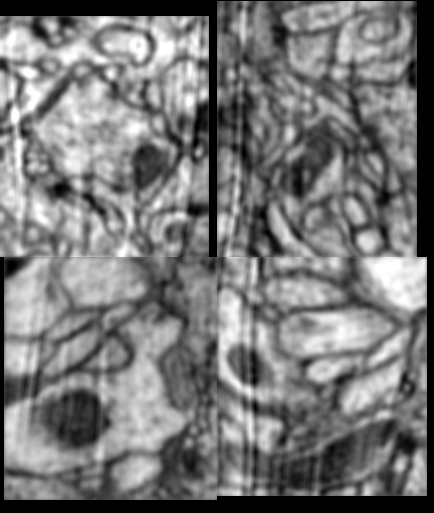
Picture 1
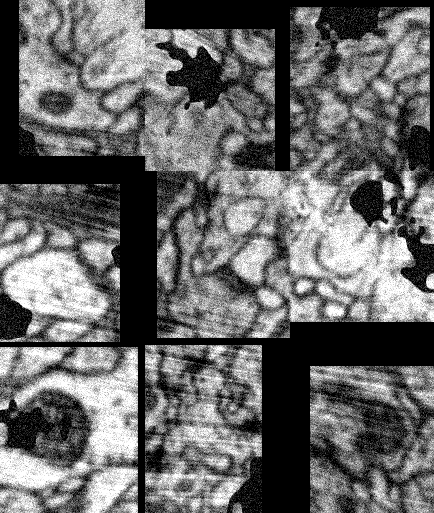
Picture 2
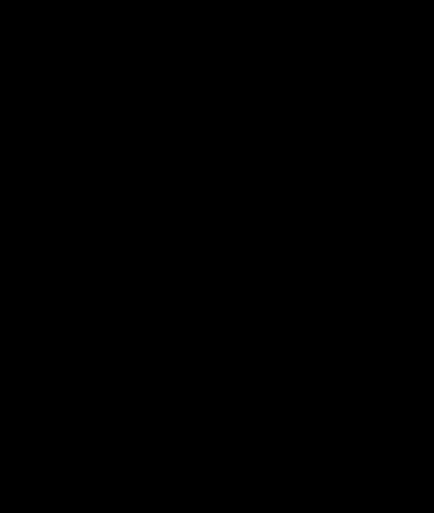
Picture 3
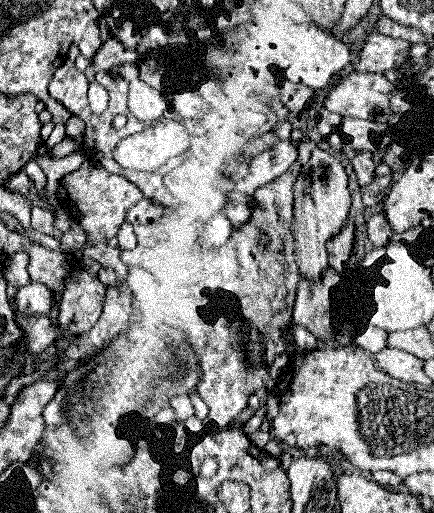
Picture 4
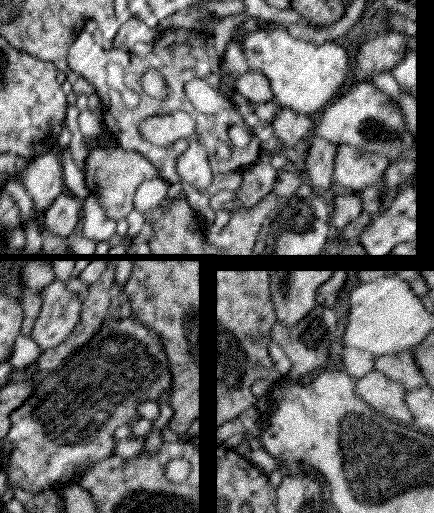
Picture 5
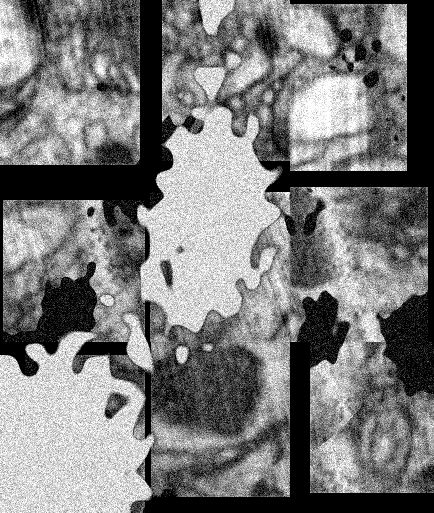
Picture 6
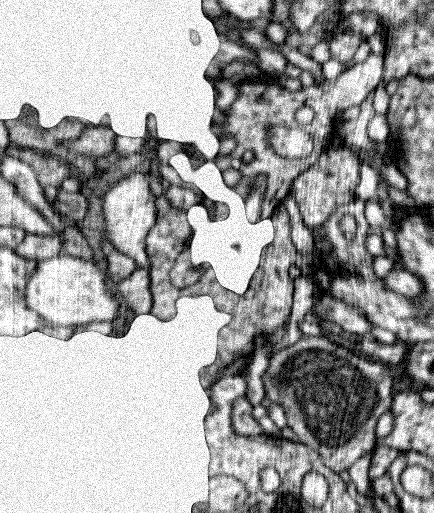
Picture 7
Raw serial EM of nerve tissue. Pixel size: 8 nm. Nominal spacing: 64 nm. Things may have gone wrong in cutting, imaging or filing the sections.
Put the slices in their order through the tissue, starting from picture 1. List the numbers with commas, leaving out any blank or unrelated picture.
1, 2, 7, 6, 4, 5

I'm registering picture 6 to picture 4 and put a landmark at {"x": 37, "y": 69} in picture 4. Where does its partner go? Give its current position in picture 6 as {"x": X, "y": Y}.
{"x": 289, "y": 49}

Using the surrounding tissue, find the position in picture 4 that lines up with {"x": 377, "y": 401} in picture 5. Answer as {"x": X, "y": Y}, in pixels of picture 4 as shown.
{"x": 403, "y": 372}

